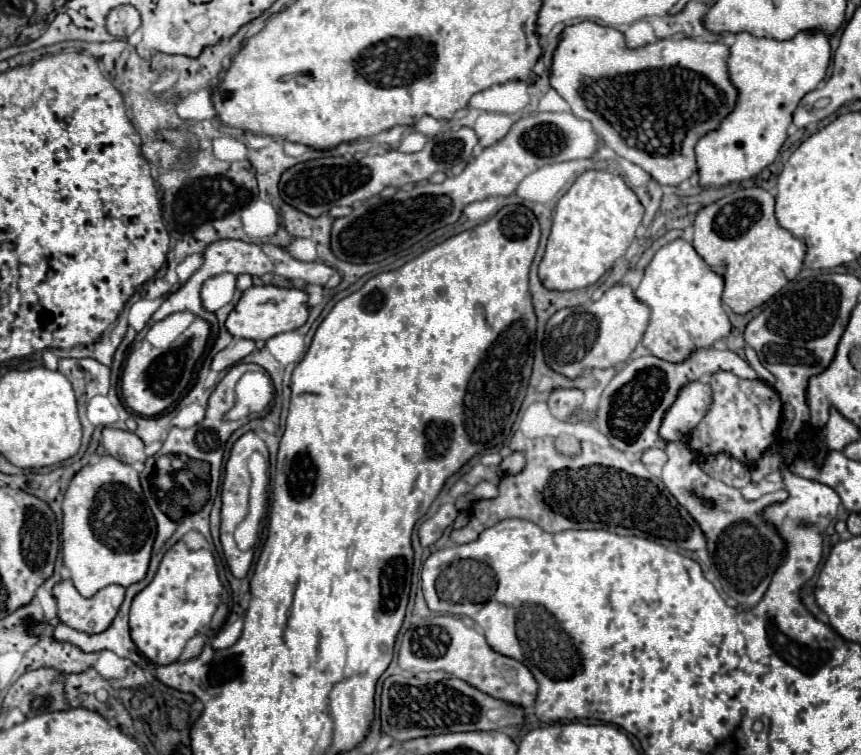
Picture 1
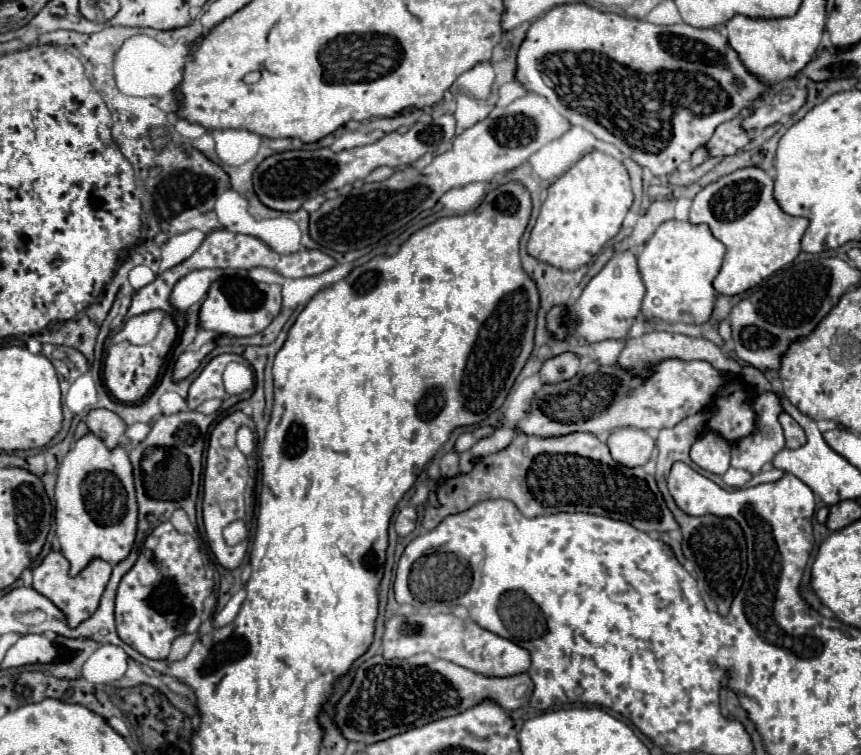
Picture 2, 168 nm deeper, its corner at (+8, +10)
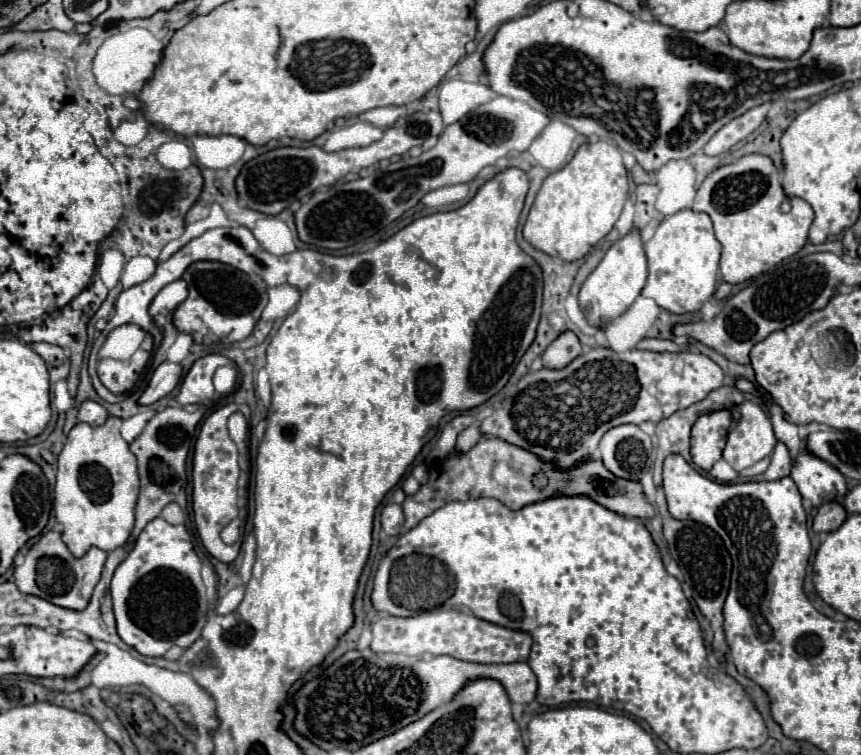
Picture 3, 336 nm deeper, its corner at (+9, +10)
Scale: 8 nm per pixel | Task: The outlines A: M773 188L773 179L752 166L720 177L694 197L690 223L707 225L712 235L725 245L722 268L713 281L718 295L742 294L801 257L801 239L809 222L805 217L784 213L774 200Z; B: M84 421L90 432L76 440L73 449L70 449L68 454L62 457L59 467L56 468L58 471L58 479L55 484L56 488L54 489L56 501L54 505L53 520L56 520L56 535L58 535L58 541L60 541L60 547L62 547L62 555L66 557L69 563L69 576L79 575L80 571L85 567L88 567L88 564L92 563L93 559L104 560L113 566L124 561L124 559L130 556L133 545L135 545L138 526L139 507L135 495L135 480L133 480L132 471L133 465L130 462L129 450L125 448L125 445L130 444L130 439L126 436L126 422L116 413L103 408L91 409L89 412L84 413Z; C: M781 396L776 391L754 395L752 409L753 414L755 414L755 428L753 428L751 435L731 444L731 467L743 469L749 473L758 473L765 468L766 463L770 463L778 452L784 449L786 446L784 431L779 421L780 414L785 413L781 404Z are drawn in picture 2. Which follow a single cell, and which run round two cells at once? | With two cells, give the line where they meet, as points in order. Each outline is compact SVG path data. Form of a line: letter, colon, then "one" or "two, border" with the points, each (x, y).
A: one
B: two, border (89, 432), (95, 434), (109, 449), (115, 446), (122, 446), (124, 448)
C: one

